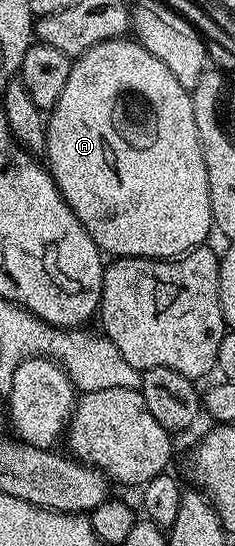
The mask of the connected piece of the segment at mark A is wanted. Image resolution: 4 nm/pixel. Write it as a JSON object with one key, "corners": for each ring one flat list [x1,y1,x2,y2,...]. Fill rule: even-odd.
{"corners":[[126,37,109,39,107,42,99,43,95,47,89,48,84,54,76,57,71,64,71,71,69,72,69,80,65,84,64,91,61,92,61,100,57,100,57,104,51,111,47,118,47,148,45,151,45,165,51,171,53,180,57,184,57,188,61,192,61,196,65,200,65,204,69,204,69,208,73,208,73,212,77,216,77,220,81,220,81,224,85,228,85,232,89,232,89,236,93,236,93,240,99,245,99,249,103,251,104,255,114,256,115,258,154,258,156,260,170,260,172,258,180,257,196,250,197,247,204,245,208,241,207,237,213,234,213,223,211,220,211,201,209,200,209,176,205,172,205,156,203,155,203,145,197,136,197,120,193,117,193,106,191,100,191,93,187,91,184,86,176,79,174,79,173,72,166,68,161,60,157,60,151,52,144,46,140,45,138,41,130,40,127,42]]}

